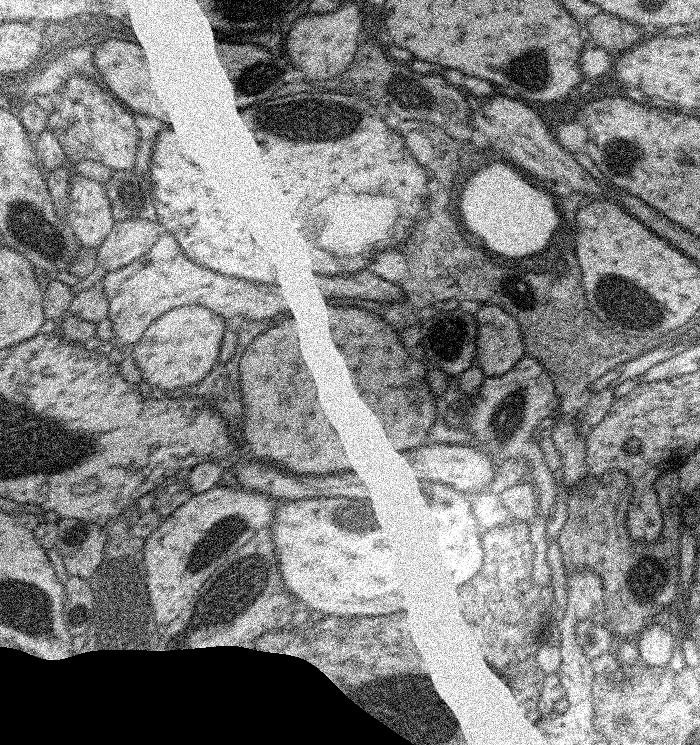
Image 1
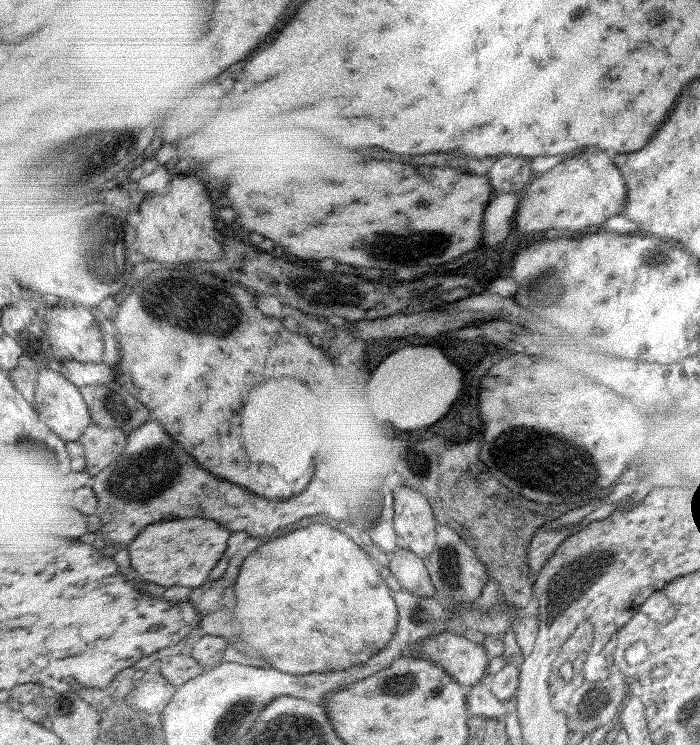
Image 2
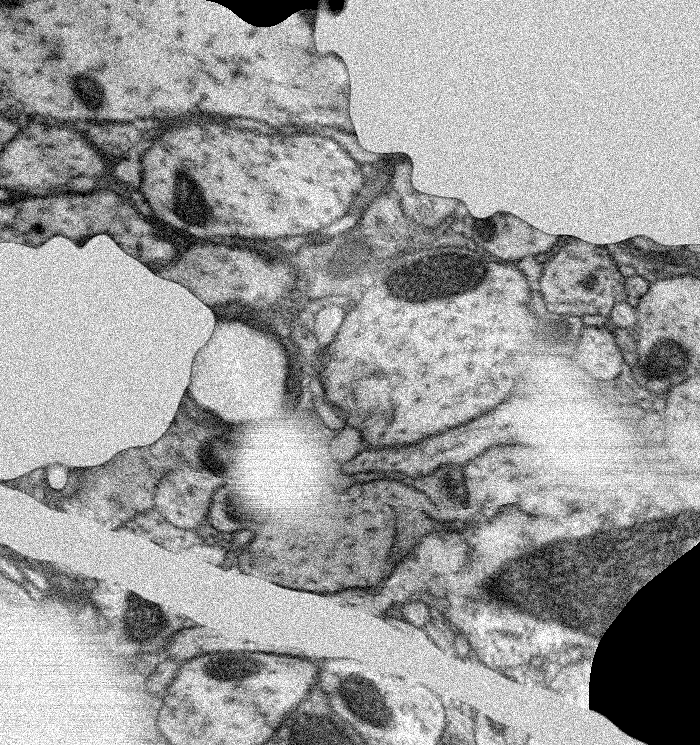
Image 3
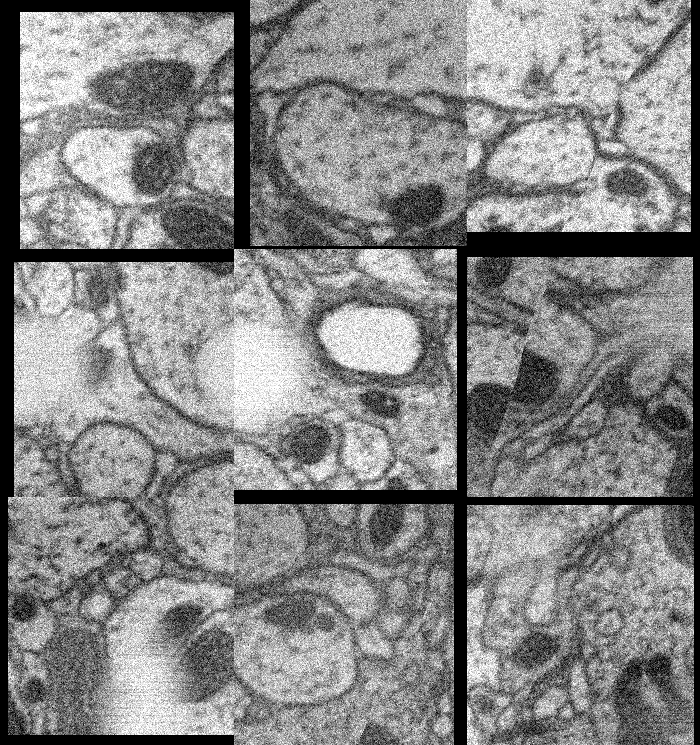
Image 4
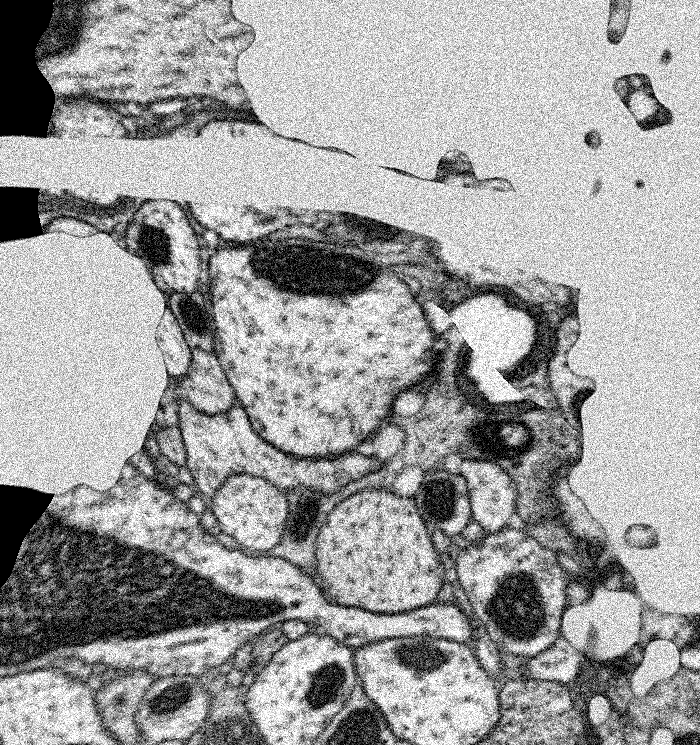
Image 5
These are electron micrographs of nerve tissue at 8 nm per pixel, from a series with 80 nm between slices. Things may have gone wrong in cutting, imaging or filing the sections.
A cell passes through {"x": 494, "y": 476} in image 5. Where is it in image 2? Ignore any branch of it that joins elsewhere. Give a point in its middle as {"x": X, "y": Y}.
{"x": 414, "y": 521}

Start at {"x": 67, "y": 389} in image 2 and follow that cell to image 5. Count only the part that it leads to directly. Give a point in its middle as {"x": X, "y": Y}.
{"x": 171, "y": 347}

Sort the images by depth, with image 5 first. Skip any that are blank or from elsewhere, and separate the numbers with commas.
5, 3, 1, 4, 2

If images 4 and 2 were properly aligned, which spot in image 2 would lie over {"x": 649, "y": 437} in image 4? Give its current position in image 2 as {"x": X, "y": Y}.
{"x": 686, "y": 514}

